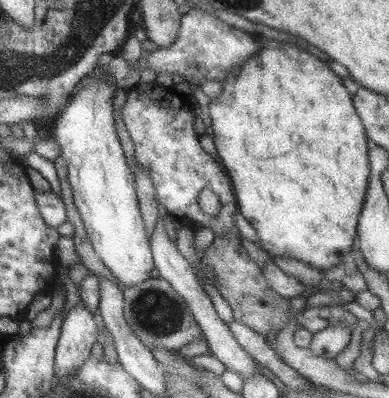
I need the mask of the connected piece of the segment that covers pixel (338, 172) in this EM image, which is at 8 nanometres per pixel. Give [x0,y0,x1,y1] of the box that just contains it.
[208,36,371,294]

